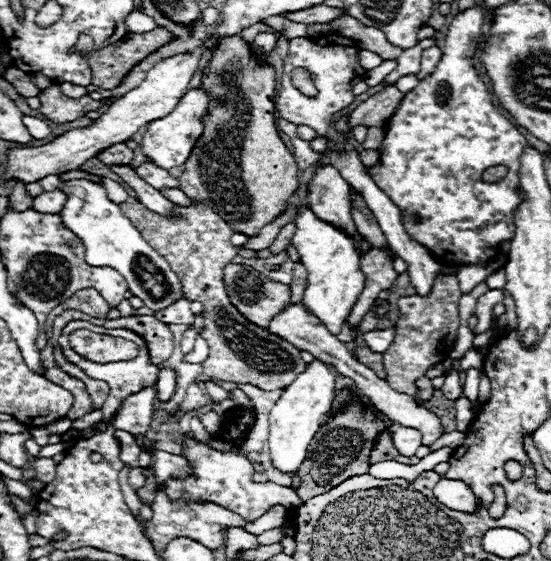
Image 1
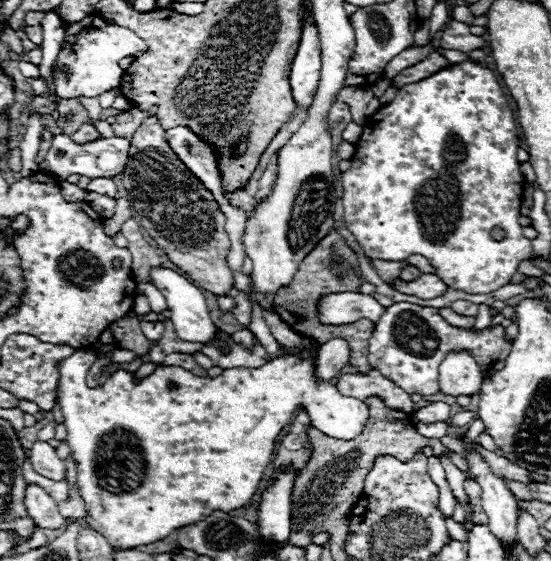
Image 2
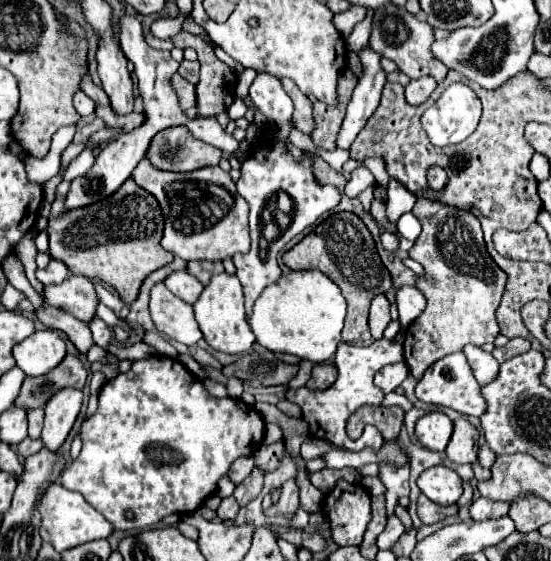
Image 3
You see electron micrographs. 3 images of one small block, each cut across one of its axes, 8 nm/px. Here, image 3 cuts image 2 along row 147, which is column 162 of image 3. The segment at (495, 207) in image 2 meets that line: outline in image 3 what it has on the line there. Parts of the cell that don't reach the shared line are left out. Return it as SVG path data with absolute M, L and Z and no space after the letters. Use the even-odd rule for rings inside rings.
M154 354L150 356L148 360L138 360L132 364L132 368L124 374L120 374L118 378L106 382L100 390L100 398L98 398L98 410L88 416L84 422L82 422L82 428L80 428L80 436L82 436L82 452L80 456L70 464L70 468L64 470L64 474L60 476L60 484L66 486L68 490L76 490L80 492L88 504L92 504L106 520L110 520L110 524L116 528L116 530L132 530L132 528L150 528L154 524L158 524L164 516L168 514L186 514L186 512L192 512L196 510L198 506L204 504L204 500L216 492L216 484L218 480L228 472L230 464L240 458L240 456L252 456L262 440L264 440L264 420L262 416L258 414L256 408L252 406L246 406L242 400L234 400L234 398L214 398L210 396L202 382L192 376L192 372L176 358L168 358L168 356L162 356L162 354ZM126 512L132 512L134 518L128 520L126 518Z

